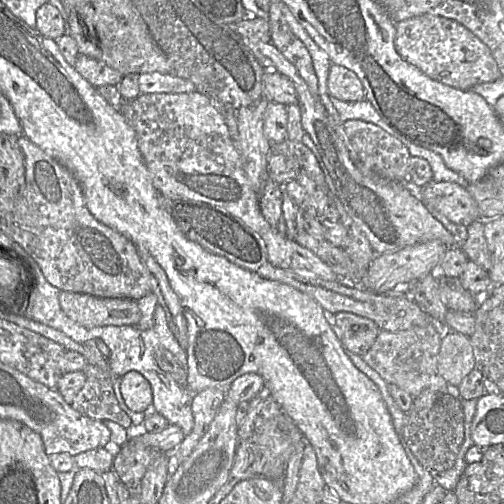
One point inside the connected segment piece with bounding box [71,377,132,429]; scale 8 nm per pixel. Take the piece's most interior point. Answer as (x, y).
(96, 399)

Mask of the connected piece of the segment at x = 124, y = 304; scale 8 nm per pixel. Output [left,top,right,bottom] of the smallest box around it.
[61,291,141,328]

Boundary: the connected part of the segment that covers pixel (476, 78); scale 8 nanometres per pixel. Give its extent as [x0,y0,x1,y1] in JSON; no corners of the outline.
[394,14,502,91]

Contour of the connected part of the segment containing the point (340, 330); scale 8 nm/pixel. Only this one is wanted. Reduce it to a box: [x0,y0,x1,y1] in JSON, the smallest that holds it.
[329,312,380,356]

